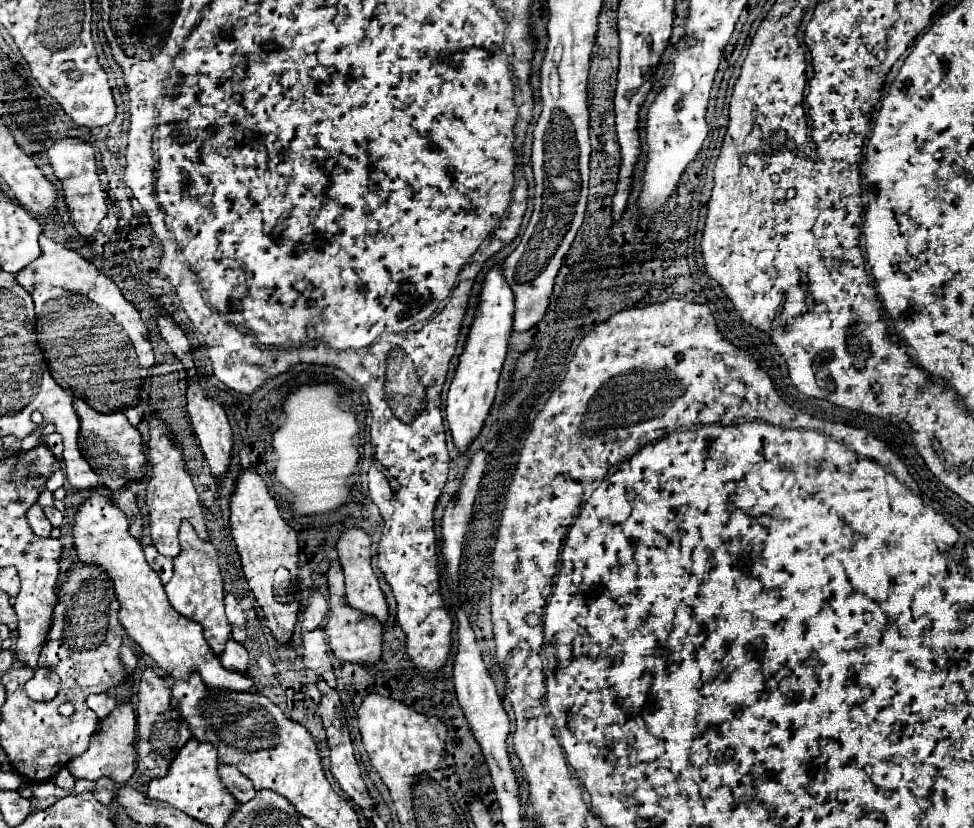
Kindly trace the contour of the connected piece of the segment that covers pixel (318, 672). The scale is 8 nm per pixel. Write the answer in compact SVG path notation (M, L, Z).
M303 630L301 638L303 638L301 646L303 646L303 664L305 664L307 680L315 682L317 688L317 680L323 678L331 688L335 688L335 676L327 654L329 644L325 640L325 634L321 630Z

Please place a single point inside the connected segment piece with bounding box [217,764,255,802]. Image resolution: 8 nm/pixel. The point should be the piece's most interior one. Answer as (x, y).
(241, 787)

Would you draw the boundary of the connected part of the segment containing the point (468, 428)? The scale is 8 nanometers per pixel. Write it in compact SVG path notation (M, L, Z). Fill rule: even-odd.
M495 264L491 270L487 270L485 280L481 284L481 294L475 306L475 316L467 334L467 342L459 356L459 364L455 368L447 394L447 408L445 408L447 422L451 428L453 442L461 452L465 452L471 440L479 434L493 404L497 392L497 380L507 354L507 340L513 332L513 312L515 312L515 294L507 286L503 266Z

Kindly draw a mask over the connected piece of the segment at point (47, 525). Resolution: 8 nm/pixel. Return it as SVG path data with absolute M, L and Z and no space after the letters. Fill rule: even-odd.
M35 502L35 504L29 508L29 512L27 512L27 522L29 522L31 530L33 530L37 536L41 536L41 538L47 538L49 532L51 532L51 528L53 528L51 522L47 520L47 516L43 514L43 508L41 508L39 502Z

